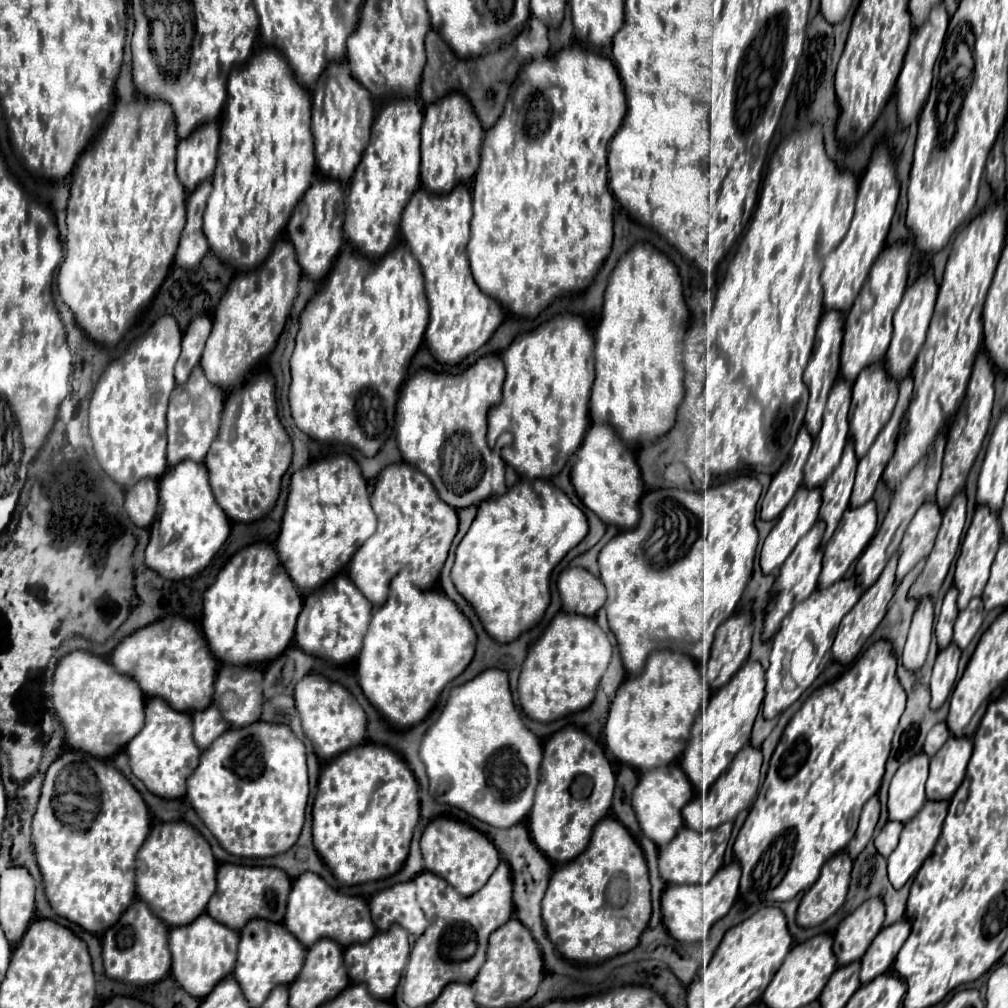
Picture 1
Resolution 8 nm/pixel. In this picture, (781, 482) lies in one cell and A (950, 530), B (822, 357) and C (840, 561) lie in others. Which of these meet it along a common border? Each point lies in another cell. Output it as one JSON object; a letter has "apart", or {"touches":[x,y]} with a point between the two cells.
{"A":"apart","B":{"touches":[807,429]},"C":"apart"}

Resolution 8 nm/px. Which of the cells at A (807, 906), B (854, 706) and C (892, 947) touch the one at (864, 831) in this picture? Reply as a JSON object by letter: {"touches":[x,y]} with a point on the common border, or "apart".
{"A":{"touches":[848,854]},"B":{"touches":[859,819]},"C":"apart"}

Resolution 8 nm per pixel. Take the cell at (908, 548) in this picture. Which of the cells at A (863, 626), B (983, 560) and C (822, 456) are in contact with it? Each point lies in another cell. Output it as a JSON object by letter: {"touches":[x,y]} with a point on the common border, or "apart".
{"A":{"touches":[895,566]},"B":"apart","C":"apart"}

